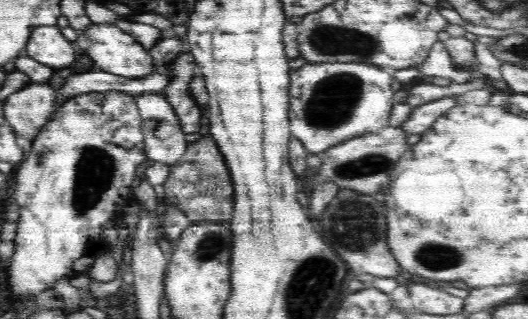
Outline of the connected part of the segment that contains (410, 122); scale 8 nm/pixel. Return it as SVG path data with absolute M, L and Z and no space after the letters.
M450 96L414 107L410 117L404 123L400 123L400 127L404 128L405 131L410 131L410 133L424 133L432 127L432 123L438 117L442 117L458 104L458 97Z

